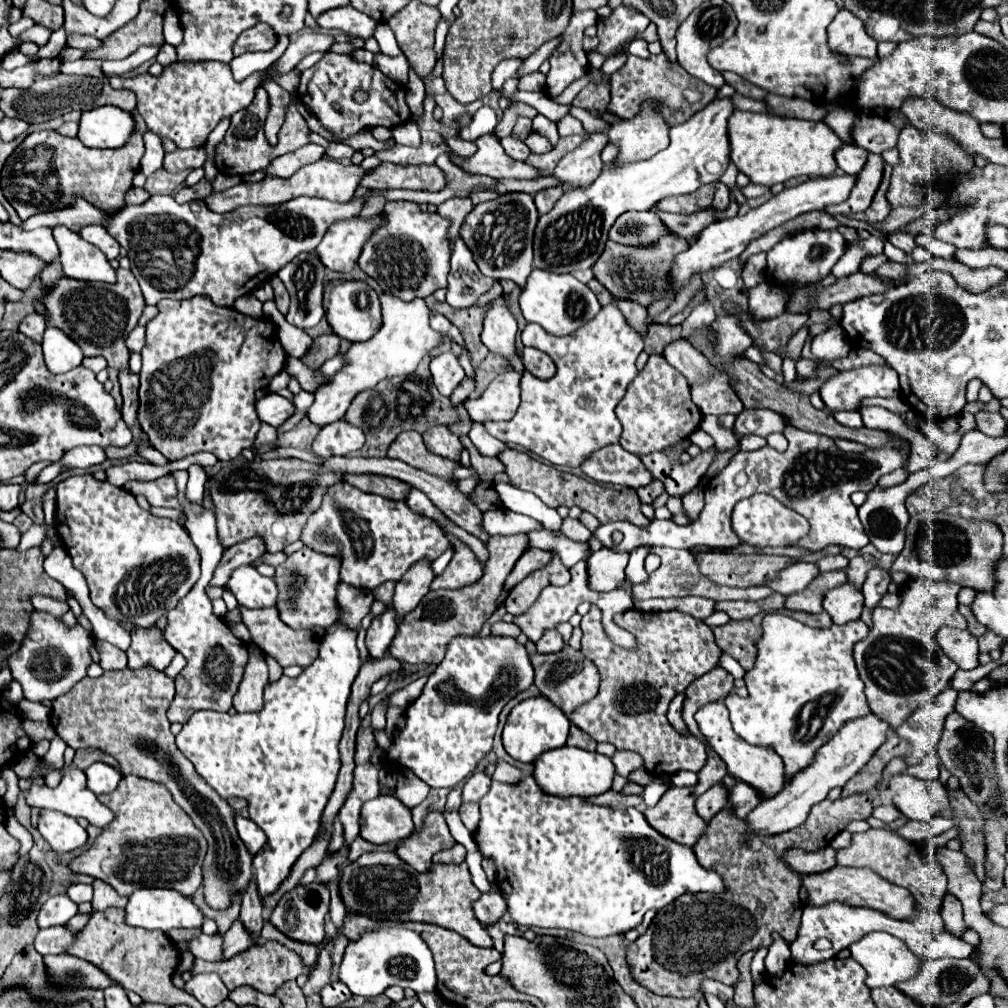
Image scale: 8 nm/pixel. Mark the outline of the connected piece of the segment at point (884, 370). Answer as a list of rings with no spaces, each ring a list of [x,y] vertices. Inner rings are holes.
[[[860,367],[840,371],[820,387],[820,397],[832,411],[854,411],[864,397],[900,395],[898,373],[890,367]]]

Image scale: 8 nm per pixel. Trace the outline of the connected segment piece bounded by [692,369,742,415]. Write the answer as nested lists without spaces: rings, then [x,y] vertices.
[[[722,369],[722,383],[710,381],[698,387],[692,387],[692,401],[700,407],[702,413],[722,415],[722,413],[740,413],[742,401],[728,383],[728,375]]]

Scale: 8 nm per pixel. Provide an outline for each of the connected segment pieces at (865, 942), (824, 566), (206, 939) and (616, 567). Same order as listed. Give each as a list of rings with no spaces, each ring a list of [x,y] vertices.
[[[868,933],[860,941],[856,941],[856,945],[850,947],[850,953],[852,953],[852,959],[856,959],[866,969],[868,973],[866,985],[870,989],[890,987],[890,985],[898,985],[900,981],[908,981],[916,977],[916,973],[920,973],[920,965],[924,963],[922,957],[916,957],[916,953],[912,953],[904,945],[904,941],[900,941],[898,937],[892,937],[890,933]]]
[[[828,555],[828,557],[822,557],[818,563],[820,571],[836,571],[836,569],[844,569],[848,565],[848,559],[844,555]]]
[[[200,933],[196,939],[188,943],[188,949],[194,957],[200,957],[204,961],[222,961],[222,933],[206,935]]]
[[[608,547],[598,549],[596,553],[592,553],[592,557],[588,559],[588,575],[590,575],[590,585],[594,589],[602,589],[602,591],[612,591],[616,589],[616,585],[620,585],[620,581],[624,579],[624,569],[628,565],[630,553],[620,553]]]

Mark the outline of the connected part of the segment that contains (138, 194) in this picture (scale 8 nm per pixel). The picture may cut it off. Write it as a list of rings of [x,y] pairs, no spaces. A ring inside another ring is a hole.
[[[132,187],[128,193],[126,193],[126,203],[144,203],[150,199],[150,193],[144,189],[144,187]]]

